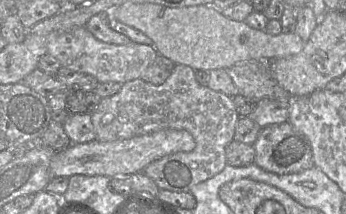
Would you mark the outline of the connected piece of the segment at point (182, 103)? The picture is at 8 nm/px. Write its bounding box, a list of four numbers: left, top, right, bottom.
[91,64,239,192]

